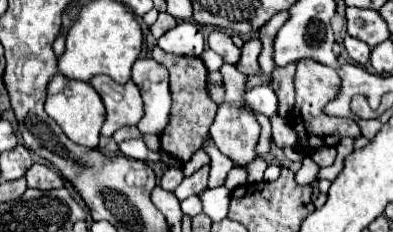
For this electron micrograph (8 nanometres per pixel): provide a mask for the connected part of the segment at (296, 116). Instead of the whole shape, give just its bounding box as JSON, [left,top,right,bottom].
[293,59,359,149]

